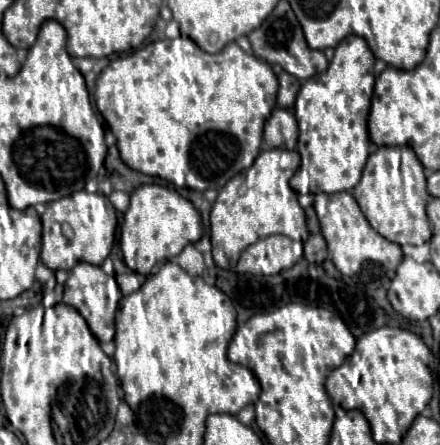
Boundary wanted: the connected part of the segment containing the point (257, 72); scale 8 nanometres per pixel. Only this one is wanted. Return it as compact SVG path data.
M180 35L176 39L152 41L140 49L132 51L130 55L122 55L122 57L116 57L114 61L110 61L110 65L100 73L100 77L96 81L96 93L93 98L97 111L104 118L106 125L110 127L110 131L116 135L120 157L128 167L132 167L134 171L152 175L152 177L160 177L177 189L188 188L203 192L205 189L220 191L236 173L240 173L242 169L248 169L254 163L254 159L260 151L260 143L262 143L264 121L276 107L276 91L278 91L278 79L276 79L272 67L264 59L258 59L258 57L242 51L236 43L228 43L220 53L210 55L210 53L202 51L190 37Z

